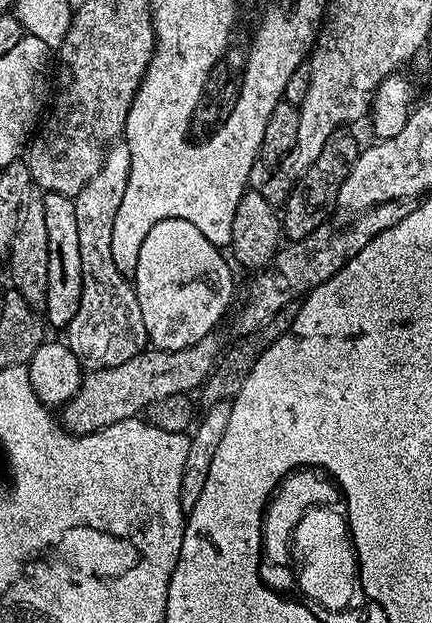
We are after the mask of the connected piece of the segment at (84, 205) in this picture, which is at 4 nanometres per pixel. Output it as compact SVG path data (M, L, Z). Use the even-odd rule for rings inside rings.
M124 141L110 143L105 149L105 163L99 173L95 173L73 199L75 225L79 229L79 258L83 260L83 293L79 310L64 328L63 339L82 368L89 371L123 365L123 361L131 361L131 357L147 347L143 313L139 313L139 301L132 282L115 269L115 257L111 257L111 228L127 189L130 169L131 149L127 149Z

